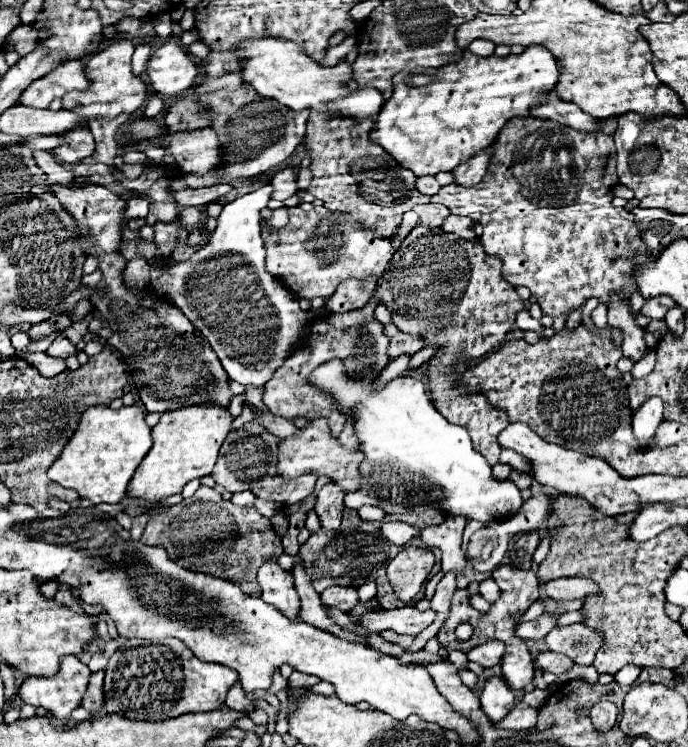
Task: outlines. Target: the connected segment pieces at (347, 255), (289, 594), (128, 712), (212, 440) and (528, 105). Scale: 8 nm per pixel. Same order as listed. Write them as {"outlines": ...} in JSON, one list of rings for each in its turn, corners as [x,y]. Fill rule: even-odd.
{"outlines":[[[[323,205],[313,207],[309,213],[301,211],[299,207],[289,209],[289,223],[281,229],[265,227],[263,239],[267,249],[267,271],[273,277],[279,277],[279,281],[289,287],[297,297],[305,299],[327,299],[327,295],[333,295],[337,285],[349,277],[381,279],[395,251],[389,239],[373,235],[371,229],[365,229],[357,225],[351,217],[329,211]],[[321,223],[329,223],[329,233],[325,235],[325,243],[317,247],[317,227]]],[[[265,561],[257,573],[257,581],[261,585],[261,599],[273,607],[277,607],[279,611],[283,611],[283,615],[289,615],[291,619],[297,619],[299,613],[299,595],[295,591],[293,585],[293,575],[289,571],[285,571],[277,561]]],[[[121,639],[121,647],[113,653],[113,657],[109,659],[109,665],[105,669],[105,711],[101,711],[101,715],[105,713],[121,713],[129,719],[137,719],[137,721],[163,721],[163,719],[171,719],[171,717],[179,717],[183,713],[205,713],[205,711],[213,711],[217,707],[223,705],[225,695],[229,691],[229,687],[239,679],[237,671],[233,671],[231,667],[219,665],[219,663],[205,663],[199,661],[193,651],[189,651],[189,647],[185,647],[185,643],[181,643],[179,639]]],[[[217,403],[189,405],[165,411],[159,423],[153,427],[153,447],[137,467],[127,495],[157,503],[173,493],[181,493],[187,481],[209,475],[217,461],[221,443],[233,427],[233,419],[235,417],[229,413],[229,409]]],[[[541,45],[525,47],[521,55],[467,55],[457,63],[447,63],[445,67],[437,69],[401,71],[393,77],[393,95],[381,107],[375,127],[371,129],[371,141],[379,143],[397,159],[399,165],[411,169],[417,177],[437,175],[439,171],[453,171],[469,157],[485,151],[491,145],[491,137],[495,137],[511,117],[529,117],[533,105],[543,101],[553,91],[557,79],[557,61],[549,49]]]]}

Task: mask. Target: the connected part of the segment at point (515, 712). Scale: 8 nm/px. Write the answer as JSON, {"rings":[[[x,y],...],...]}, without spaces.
{"rings":[[[521,701],[509,711],[509,715],[505,719],[491,723],[491,725],[497,729],[519,731],[519,729],[531,729],[531,727],[535,727],[535,723],[537,723],[537,709],[533,709]]]}

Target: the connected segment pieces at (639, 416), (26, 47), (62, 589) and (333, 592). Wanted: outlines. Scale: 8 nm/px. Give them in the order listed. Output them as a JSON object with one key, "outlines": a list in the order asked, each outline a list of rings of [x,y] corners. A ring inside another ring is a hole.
{"outlines":[[[[653,397],[647,399],[635,413],[633,413],[633,433],[641,447],[647,447],[653,439],[657,427],[663,421],[663,401]]],[[[19,25],[9,33],[5,41],[5,51],[27,55],[35,49],[35,43],[37,43],[37,31],[31,25]]],[[[59,585],[59,591],[57,591],[57,595],[55,595],[55,599],[59,601],[59,603],[65,603],[67,607],[73,607],[73,605],[77,605],[77,599],[73,597],[73,593],[71,593],[71,589],[67,587],[67,585]]],[[[333,585],[333,587],[327,587],[323,593],[321,593],[321,601],[329,607],[335,607],[339,611],[351,611],[357,603],[359,603],[359,597],[357,597],[357,589],[355,587],[341,587],[341,585]]]]}

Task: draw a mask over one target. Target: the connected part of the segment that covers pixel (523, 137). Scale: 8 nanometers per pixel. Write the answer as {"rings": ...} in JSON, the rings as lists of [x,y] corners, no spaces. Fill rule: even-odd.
{"rings":[[[515,119],[495,137],[491,145],[493,155],[481,183],[467,189],[447,185],[431,197],[433,203],[445,205],[453,215],[465,215],[483,225],[479,241],[489,255],[501,257],[501,275],[513,287],[525,285],[537,297],[537,303],[547,315],[567,315],[589,297],[597,297],[605,303],[609,291],[621,291],[625,295],[633,295],[633,291],[637,291],[637,283],[631,273],[633,267],[645,259],[647,247],[639,235],[633,213],[611,205],[611,191],[617,185],[613,145],[615,129],[615,119],[607,119],[605,131],[597,131],[597,135],[581,135],[581,131],[543,119]]]}

